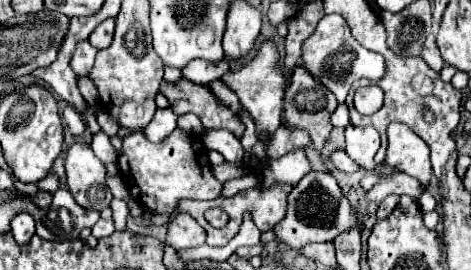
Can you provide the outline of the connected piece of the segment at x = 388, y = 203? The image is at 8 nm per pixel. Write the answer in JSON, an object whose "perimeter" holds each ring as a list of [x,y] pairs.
{"perimeter":[[[389,195],[389,197],[385,197],[385,199],[381,201],[379,209],[377,209],[377,219],[385,219],[385,217],[397,207],[397,203],[399,203],[399,195]]]}

